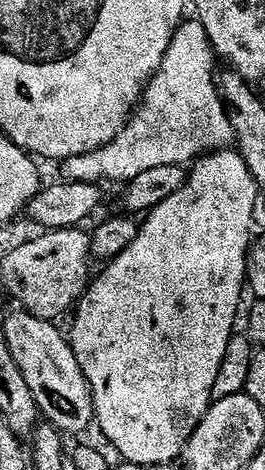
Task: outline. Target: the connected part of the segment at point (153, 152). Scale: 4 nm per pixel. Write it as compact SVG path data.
M196 19L183 20L174 33L172 43L160 63L160 67L146 84L142 100L134 110L129 121L104 147L79 157L61 162L60 169L67 182L79 181L89 185L98 185L102 181L122 181L128 183L141 175L143 171L152 171L152 167L165 165L189 166L195 159L208 153L217 153L220 149L229 149L235 144L232 123L226 114L226 104L222 102L222 94L218 92L218 77L214 73L216 54L208 39L208 31Z

